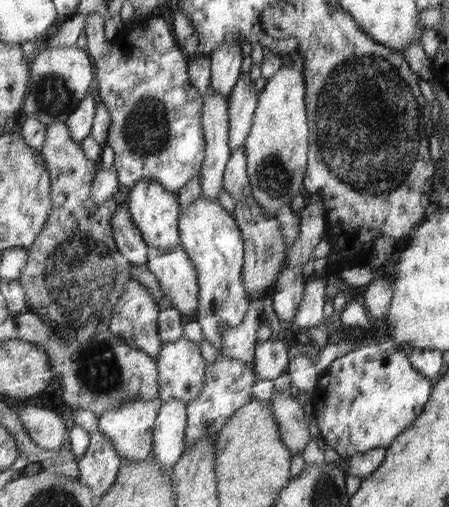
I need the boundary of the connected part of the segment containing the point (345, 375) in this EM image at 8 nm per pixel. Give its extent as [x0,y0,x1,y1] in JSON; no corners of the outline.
[309,338,433,458]

